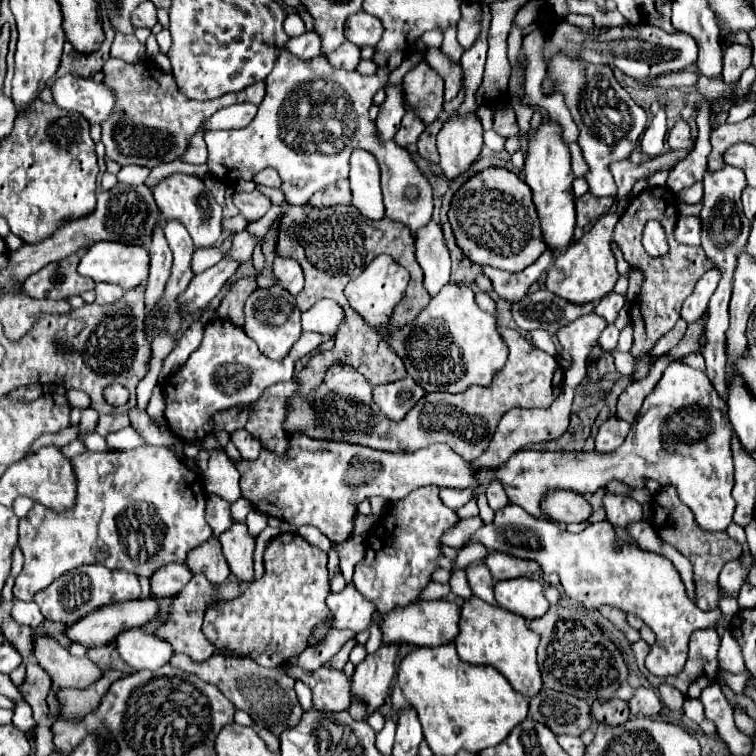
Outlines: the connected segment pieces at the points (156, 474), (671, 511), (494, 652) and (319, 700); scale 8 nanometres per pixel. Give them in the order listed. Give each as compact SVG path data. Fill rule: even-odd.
M139 446L133 450L107 452L87 450L71 458L71 462L79 480L77 504L73 506L73 510L55 514L45 506L35 504L33 512L29 512L29 516L19 522L19 548L25 556L25 564L23 572L15 578L13 595L17 600L14 601L11 616L15 622L27 624L31 628L37 628L43 620L41 610L32 600L37 592L49 586L57 576L83 564L101 564L109 570L125 570L137 576L151 576L165 564L185 562L185 554L189 550L213 536L211 528L205 524L205 488L201 476L177 456L173 456L167 448Z
M665 484L659 488L659 492L653 496L653 514L651 514L651 524L657 530L659 538L673 548L677 548L683 556L687 556L693 564L693 580L695 580L695 604L701 610L713 610L719 604L719 586L717 586L717 576L729 560L735 560L741 554L741 544L731 540L727 532L701 532L697 528L697 522L693 520L693 514L689 508L681 502L677 488L671 484Z
M471 596L461 606L459 634L453 642L463 662L489 664L497 668L519 694L535 696L541 690L541 672L537 666L539 636L527 628L527 622L523 616L517 616L499 606L487 604L477 596Z
M299 668L289 670L291 678L303 680L313 692L313 706L321 712L341 712L351 704L349 678L343 672L319 668L317 672L303 672Z

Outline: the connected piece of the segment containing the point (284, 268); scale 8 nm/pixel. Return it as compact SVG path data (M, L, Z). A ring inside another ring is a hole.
M277 256L273 262L273 274L277 280L293 294L297 296L303 288L303 270L295 258L289 256Z

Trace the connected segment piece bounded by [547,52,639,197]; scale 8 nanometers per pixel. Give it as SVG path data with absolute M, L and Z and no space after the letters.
M557 52L551 56L547 78L553 82L553 92L561 92L565 96L565 104L579 128L577 144L581 146L583 158L589 166L589 172L585 176L589 192L597 197L615 197L617 187L611 180L609 164L629 158L639 142L639 134L631 134L635 100L625 90L619 90L621 86L609 66L589 64L581 58L571 58L565 52Z

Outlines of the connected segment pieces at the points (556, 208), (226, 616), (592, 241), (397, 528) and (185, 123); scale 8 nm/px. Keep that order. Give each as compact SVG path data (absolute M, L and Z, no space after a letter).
M545 122L529 138L529 152L525 158L525 182L533 190L533 204L541 222L541 234L549 250L561 252L569 246L575 230L575 196L573 196L573 172L569 164L569 148L559 138L559 126Z
M285 532L275 536L263 556L265 572L259 580L251 582L233 602L215 604L207 610L203 632L205 636L219 648L227 646L235 650L239 656L249 656L261 666L283 666L287 660L297 656L307 648L309 632L329 620L329 608L325 608L325 596L329 594L329 578L327 578L327 554L321 552L317 546L309 544L305 538L293 532Z
M613 212L601 216L589 232L585 232L579 240L575 240L563 254L559 254L553 262L553 270L547 272L547 288L565 298L573 300L575 304L587 304L597 302L601 296L613 290L619 272L615 268L615 256L611 252L611 240L613 240L613 228L617 224L617 216Z
M423 486L395 502L395 512L383 516L381 526L371 534L363 560L355 566L353 584L379 612L393 606L403 606L419 600L431 574L437 568L437 558L443 556L441 536L455 528L459 516L439 498L437 486Z
M109 58L103 66L105 72L105 84L111 84L111 88L117 92L117 112L113 120L107 120L103 128L103 144L109 160L115 160L121 166L127 164L139 164L153 168L163 162L173 162L183 154L187 140L201 128L203 120L209 118L219 108L251 102L259 104L265 96L265 84L257 82L249 88L243 88L241 92L231 92L225 96L219 96L209 102L197 102L185 98L173 76L167 72L161 72L157 66L139 62L139 64L127 64L119 58Z

